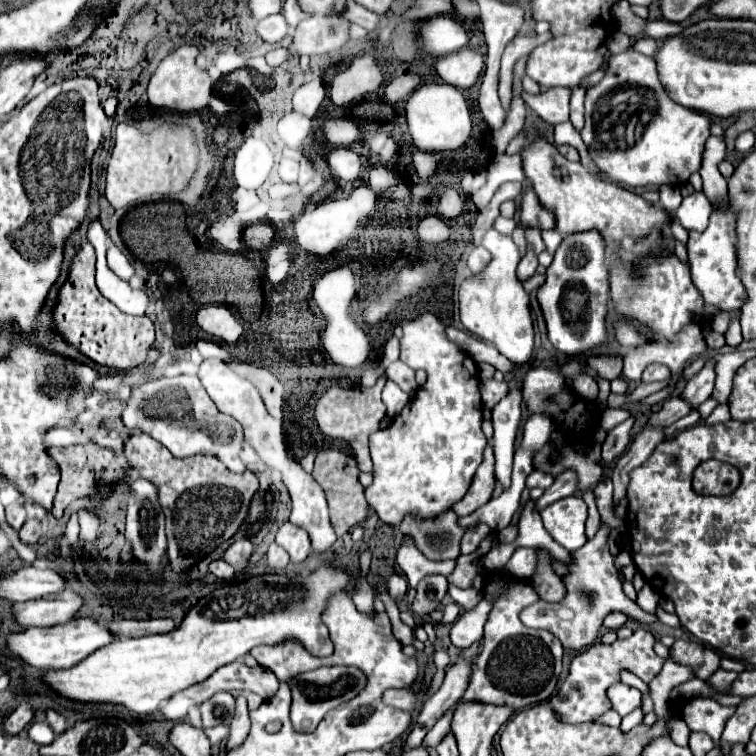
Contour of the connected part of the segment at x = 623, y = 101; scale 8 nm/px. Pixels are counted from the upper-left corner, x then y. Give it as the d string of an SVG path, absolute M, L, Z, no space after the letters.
M628 47L624 53L612 55L606 61L604 79L586 89L584 107L586 123L580 135L600 169L600 175L595 175L597 178L628 187L680 186L680 183L686 184L688 177L700 169L704 143L710 137L710 117L674 103L658 81L654 61L642 53L636 53L632 47Z

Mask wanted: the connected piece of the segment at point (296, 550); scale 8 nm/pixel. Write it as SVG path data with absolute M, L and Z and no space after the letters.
M284 523L276 533L276 543L290 555L290 563L302 563L310 555L310 539L304 529Z

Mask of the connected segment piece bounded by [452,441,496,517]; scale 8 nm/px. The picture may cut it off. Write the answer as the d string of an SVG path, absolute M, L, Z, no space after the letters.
M488 441L486 451L484 451L484 461L482 461L482 465L476 471L468 493L464 495L462 501L458 501L452 507L456 511L456 515L460 515L460 517L462 515L470 515L478 507L486 505L492 499L494 485L496 485L496 479L494 479L494 451L492 451L492 443Z

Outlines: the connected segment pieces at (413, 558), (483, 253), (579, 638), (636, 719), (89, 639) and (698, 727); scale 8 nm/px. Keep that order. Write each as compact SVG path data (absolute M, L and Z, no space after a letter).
M404 537L404 543L402 547L398 549L398 555L396 555L396 563L398 567L402 569L402 573L406 575L408 579L409 587L416 589L418 581L424 577L424 575L430 575L430 573L440 573L440 575L448 575L452 569L454 569L454 561L430 561L426 559L416 547L412 547L412 543Z
M480 249L480 251L472 251L470 257L468 257L468 269L478 275L482 273L482 269L486 267L486 263L490 263L490 253L486 249Z
M602 525L592 541L588 541L582 549L570 553L572 561L566 563L570 573L566 573L566 577L562 577L562 583L566 585L564 599L558 603L536 601L534 605L526 607L520 613L520 621L526 627L546 629L548 633L558 637L558 641L562 641L564 649L580 651L580 649L586 649L598 641L600 631L602 631L602 621L612 611L620 611L644 627L652 626L658 621L655 615L642 611L634 601L630 601L624 595L622 583L614 569L614 557L610 555L608 545L606 545L608 531L610 529L606 525Z
M640 706L639 708L635 709L634 712L631 712L622 718L620 729L622 729L624 732L630 731L630 729L643 721L643 717L644 715Z
M74 617L64 625L54 625L46 629L26 629L20 633L12 633L6 639L6 649L14 657L22 659L26 665L32 665L36 669L70 669L82 659L86 659L92 651L112 641L114 637L110 635L110 631L98 621L86 619L86 617Z
M690 699L680 703L680 717L688 723L690 731L702 731L719 743L725 724L736 707L724 706L714 699Z

